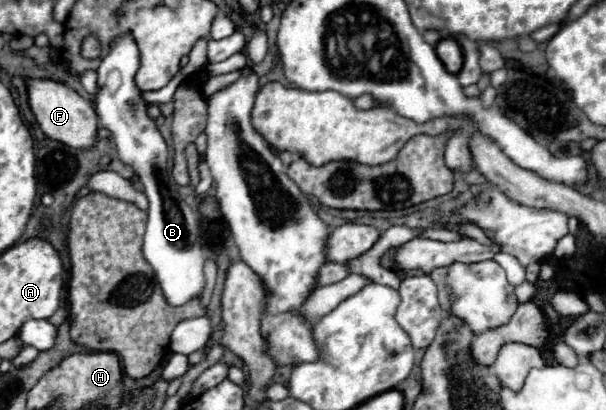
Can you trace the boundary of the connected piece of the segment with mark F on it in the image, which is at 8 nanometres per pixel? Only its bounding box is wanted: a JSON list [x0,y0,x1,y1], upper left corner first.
[25,78,97,148]

